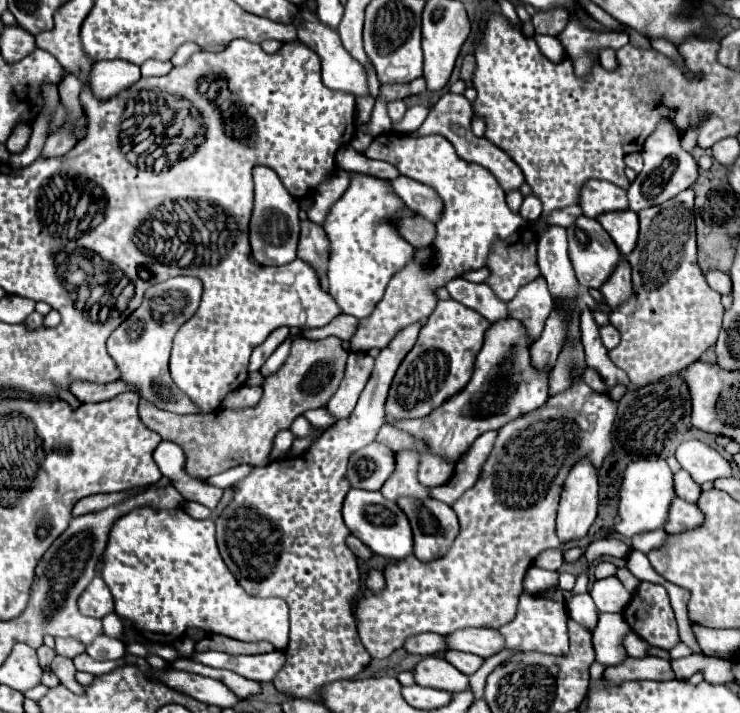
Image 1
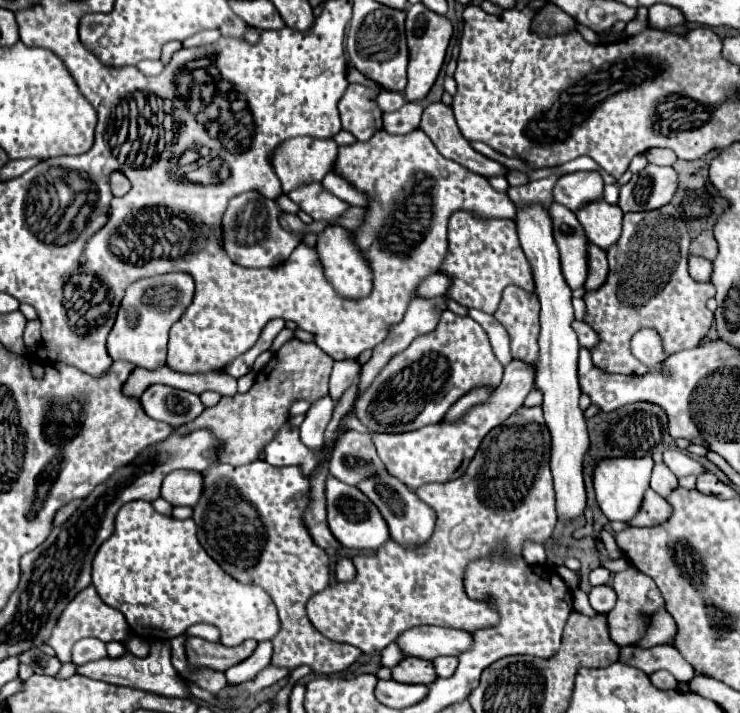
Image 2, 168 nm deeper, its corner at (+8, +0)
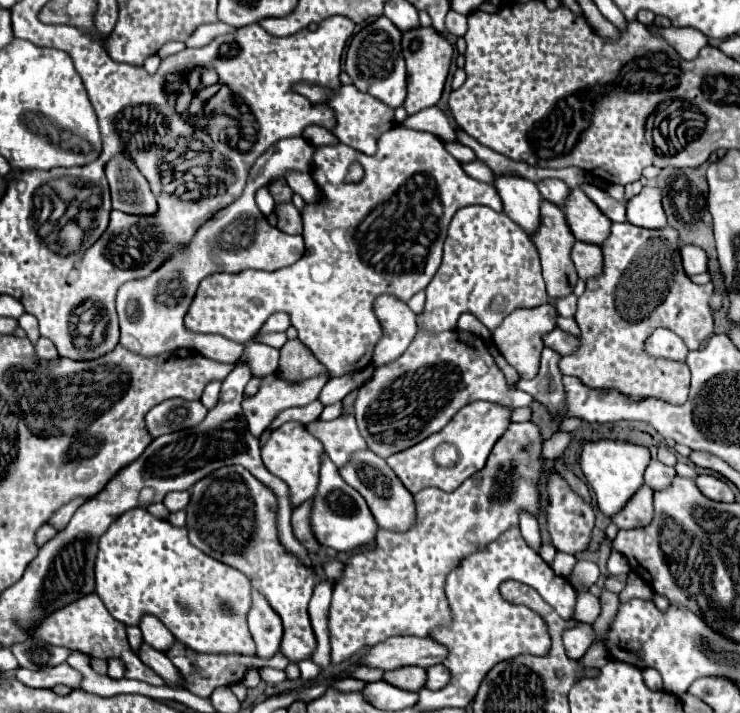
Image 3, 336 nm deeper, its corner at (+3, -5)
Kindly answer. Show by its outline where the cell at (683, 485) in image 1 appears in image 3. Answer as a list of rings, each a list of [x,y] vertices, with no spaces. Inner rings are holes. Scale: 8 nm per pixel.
[[[652,458],[652,462],[646,468],[644,480],[652,490],[664,490],[666,486],[670,486],[674,476],[676,476],[676,470],[672,466],[666,466],[666,464],[658,462],[656,458]]]

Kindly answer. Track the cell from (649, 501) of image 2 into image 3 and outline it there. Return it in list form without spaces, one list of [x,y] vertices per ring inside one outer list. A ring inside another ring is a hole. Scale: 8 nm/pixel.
[[[642,486],[638,494],[624,506],[620,514],[612,518],[612,522],[618,528],[638,528],[638,526],[648,526],[650,518],[654,518],[654,500],[652,500],[652,490],[650,486]]]

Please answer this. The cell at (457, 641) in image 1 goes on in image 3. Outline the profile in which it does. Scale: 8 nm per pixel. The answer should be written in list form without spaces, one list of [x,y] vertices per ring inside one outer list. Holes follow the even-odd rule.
[[[388,638],[374,646],[364,658],[362,664],[382,670],[396,670],[402,666],[422,666],[430,668],[446,660],[446,646],[426,638]]]

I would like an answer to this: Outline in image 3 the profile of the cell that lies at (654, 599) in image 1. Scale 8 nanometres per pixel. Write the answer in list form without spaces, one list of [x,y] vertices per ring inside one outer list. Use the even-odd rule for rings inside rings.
[[[628,574],[628,580],[626,580],[626,588],[620,592],[620,602],[630,602],[634,598],[640,598],[640,600],[652,600],[654,596],[654,590],[650,590],[650,586],[646,582],[642,582],[642,578],[638,578],[636,574]]]

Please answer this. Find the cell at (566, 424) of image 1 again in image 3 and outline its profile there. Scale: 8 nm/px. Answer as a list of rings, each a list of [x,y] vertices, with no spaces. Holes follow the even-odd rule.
[[[514,422],[506,434],[494,444],[486,466],[470,476],[454,492],[442,492],[438,488],[426,488],[414,494],[418,522],[412,530],[396,534],[390,530],[380,530],[376,540],[376,550],[368,548],[352,554],[344,564],[344,576],[334,584],[332,604],[328,614],[330,632],[330,662],[338,666],[350,656],[372,648],[392,636],[428,636],[430,630],[438,626],[450,626],[454,622],[450,606],[446,602],[446,574],[462,562],[462,558],[482,550],[488,542],[494,542],[510,526],[520,524],[520,512],[528,512],[538,518],[540,512],[540,478],[544,472],[546,458],[542,456],[542,434],[534,422]]]

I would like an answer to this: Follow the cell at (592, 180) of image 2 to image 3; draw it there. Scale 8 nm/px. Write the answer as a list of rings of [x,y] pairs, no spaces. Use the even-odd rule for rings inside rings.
[[[542,180],[538,184],[538,190],[542,194],[544,200],[556,204],[556,206],[564,206],[568,194],[570,194],[570,186],[564,184],[562,180]]]

